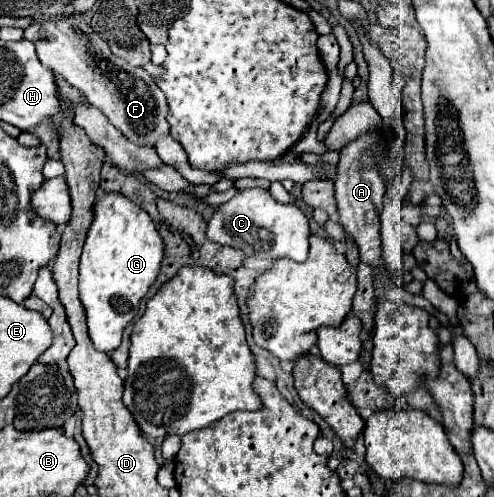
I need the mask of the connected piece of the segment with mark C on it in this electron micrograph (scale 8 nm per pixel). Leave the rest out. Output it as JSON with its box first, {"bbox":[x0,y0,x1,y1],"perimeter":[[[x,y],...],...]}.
{"bbox":[206,189,308,263],"perimeter":[[[244,189],[238,191],[228,203],[218,205],[208,219],[206,237],[214,243],[228,245],[234,249],[244,251],[246,255],[276,259],[276,257],[288,257],[298,263],[306,261],[308,257],[308,219],[306,215],[292,203],[284,205],[278,203],[268,189]]]}

